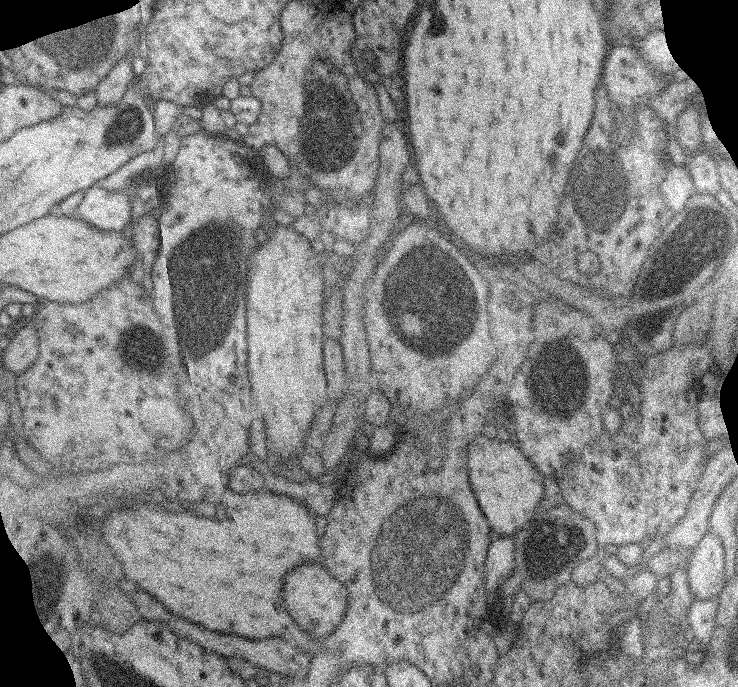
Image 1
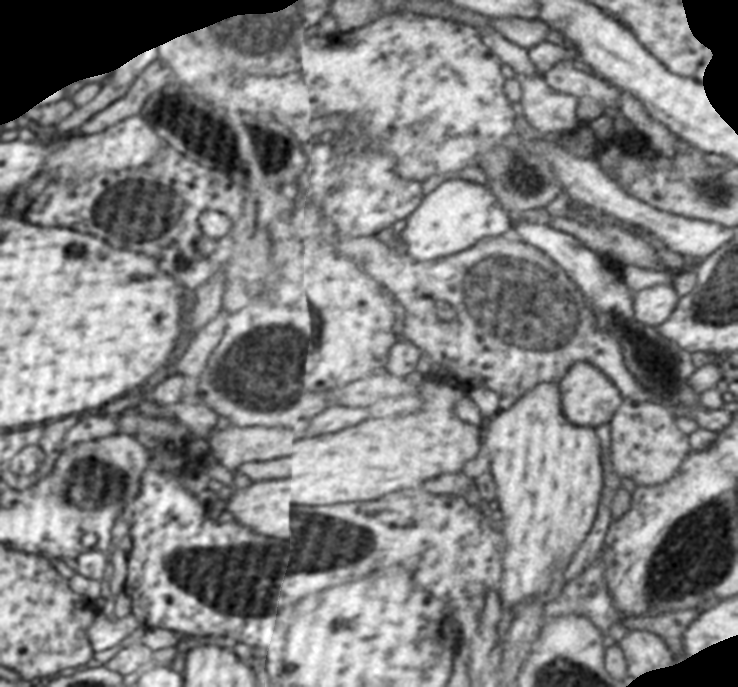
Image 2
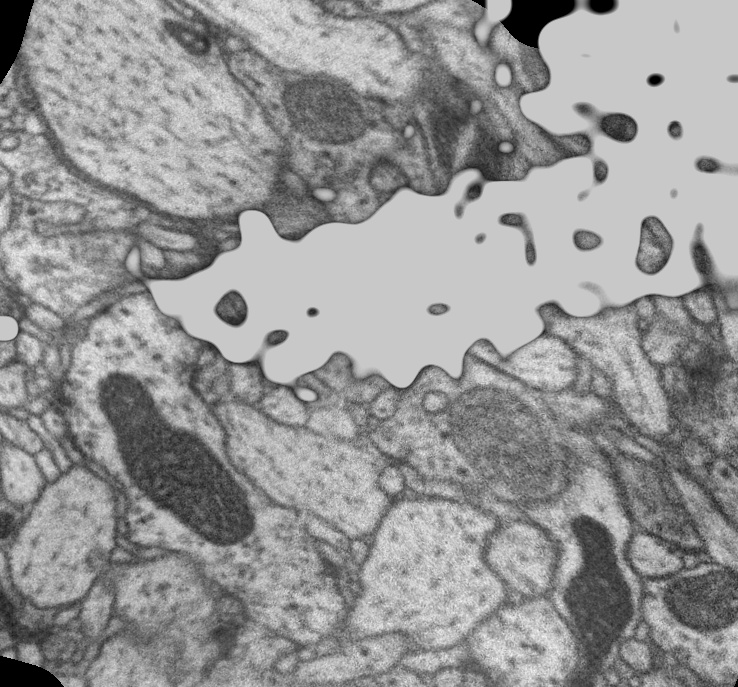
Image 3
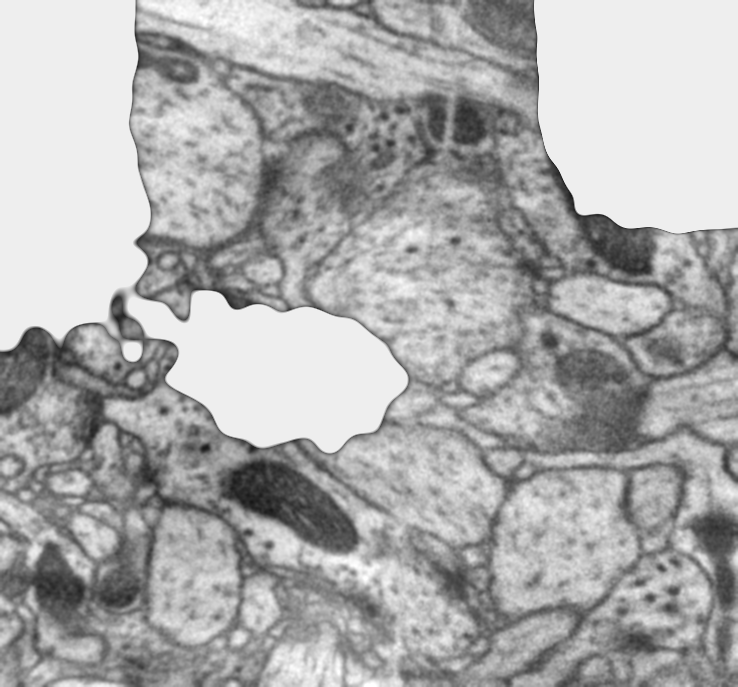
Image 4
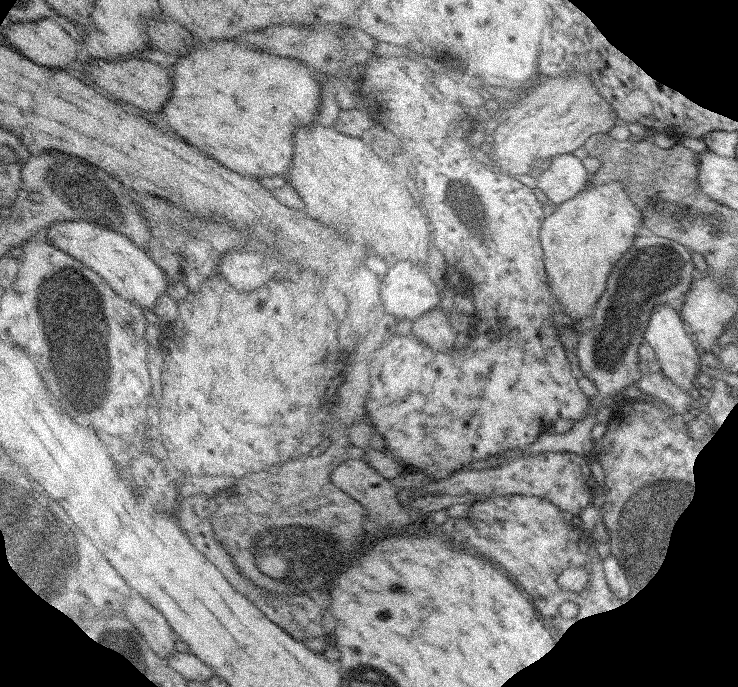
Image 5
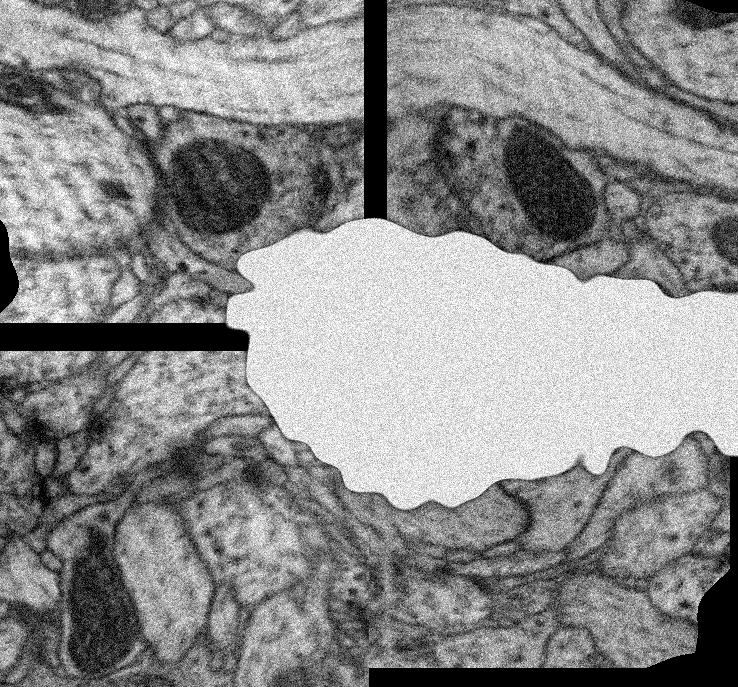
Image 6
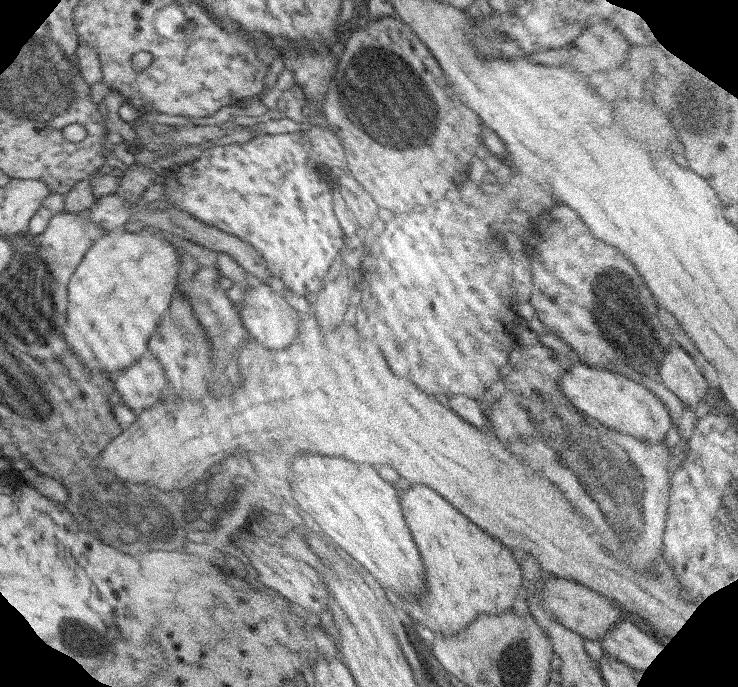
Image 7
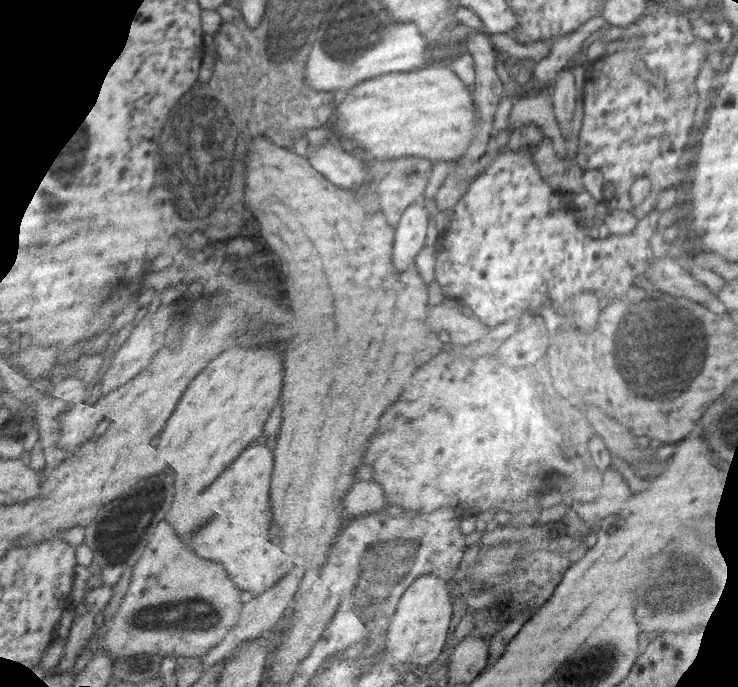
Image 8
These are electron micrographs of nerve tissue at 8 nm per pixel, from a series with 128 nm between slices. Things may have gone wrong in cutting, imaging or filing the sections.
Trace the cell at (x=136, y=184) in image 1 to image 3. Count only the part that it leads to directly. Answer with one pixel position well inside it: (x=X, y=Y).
(x=17, y=433)

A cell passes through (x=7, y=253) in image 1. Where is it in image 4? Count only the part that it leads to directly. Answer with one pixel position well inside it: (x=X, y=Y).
(x=195, y=573)

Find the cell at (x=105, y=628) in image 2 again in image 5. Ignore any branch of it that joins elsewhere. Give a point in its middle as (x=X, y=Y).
(x=655, y=383)

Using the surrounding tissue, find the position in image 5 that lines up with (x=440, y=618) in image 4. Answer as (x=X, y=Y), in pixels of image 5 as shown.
(x=400, y=96)

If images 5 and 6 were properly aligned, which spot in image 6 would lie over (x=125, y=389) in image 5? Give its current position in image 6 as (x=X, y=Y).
(x=488, y=182)

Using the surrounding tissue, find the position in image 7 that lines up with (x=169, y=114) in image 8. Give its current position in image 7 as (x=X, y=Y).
(x=79, y=529)

